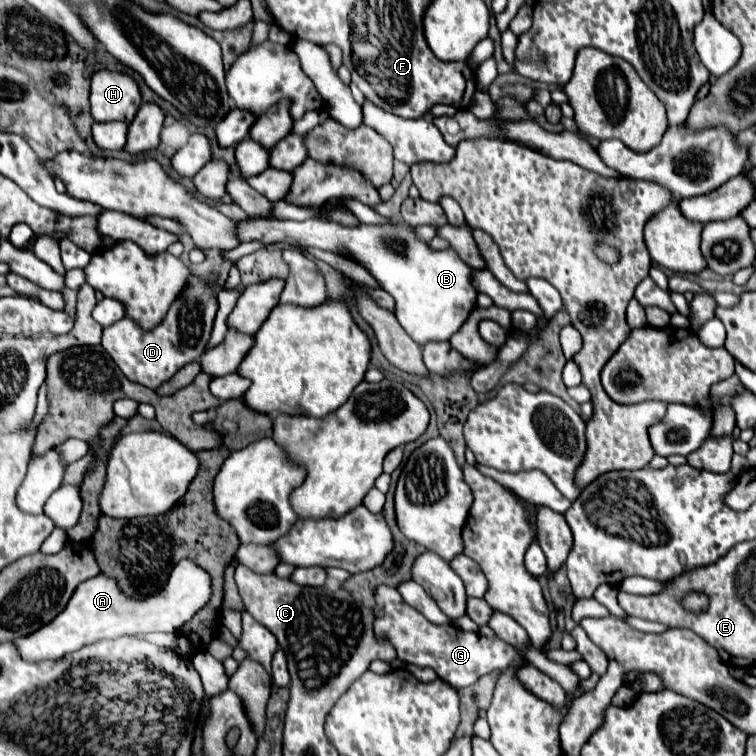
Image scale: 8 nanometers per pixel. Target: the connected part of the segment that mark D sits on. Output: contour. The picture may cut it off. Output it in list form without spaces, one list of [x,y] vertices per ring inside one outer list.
[[[217,274],[191,276],[161,324],[157,324],[153,330],[143,330],[139,328],[139,324],[135,324],[135,320],[123,318],[103,330],[101,346],[131,382],[157,390],[159,384],[167,382],[179,368],[203,356],[219,308],[213,284],[217,284]]]

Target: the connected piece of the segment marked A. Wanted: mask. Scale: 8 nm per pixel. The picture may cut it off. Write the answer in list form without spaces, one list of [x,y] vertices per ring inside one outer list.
[[[181,560],[179,564],[175,564],[161,592],[159,594],[155,592],[153,596],[147,596],[143,600],[133,600],[125,596],[119,584],[115,584],[115,578],[99,574],[77,586],[67,608],[53,622],[13,642],[17,644],[21,656],[29,662],[59,660],[87,644],[105,638],[119,638],[125,634],[147,634],[147,632],[177,632],[185,622],[193,618],[193,614],[197,614],[207,604],[209,598],[211,598],[211,576],[193,560]]]

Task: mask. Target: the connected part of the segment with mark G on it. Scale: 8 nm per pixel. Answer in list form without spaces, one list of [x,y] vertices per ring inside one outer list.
[[[379,586],[375,592],[375,634],[379,638],[387,638],[395,646],[401,662],[431,668],[441,680],[449,682],[457,690],[475,684],[481,676],[493,670],[509,668],[517,656],[515,648],[499,638],[463,632],[453,624],[431,624],[415,608],[411,608],[395,588],[389,586]]]

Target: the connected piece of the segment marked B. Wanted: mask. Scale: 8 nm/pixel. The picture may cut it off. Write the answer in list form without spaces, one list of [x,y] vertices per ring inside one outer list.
[[[245,218],[235,222],[235,238],[243,242],[265,242],[279,244],[285,242],[295,248],[321,248],[339,256],[353,258],[363,266],[379,286],[395,298],[395,316],[403,330],[419,344],[449,340],[469,318],[471,310],[477,306],[477,290],[471,284],[473,268],[467,266],[455,250],[431,250],[415,236],[413,226],[403,220],[391,220],[387,224],[359,224],[343,226],[333,220],[261,220]]]

